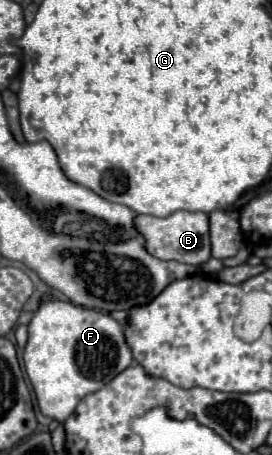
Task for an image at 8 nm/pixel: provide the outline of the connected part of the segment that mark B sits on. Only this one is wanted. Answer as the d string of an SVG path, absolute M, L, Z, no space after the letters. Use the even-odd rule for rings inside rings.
M176 211L164 219L152 217L152 215L138 215L136 227L140 227L140 233L146 237L148 251L156 255L158 259L176 259L180 263L194 265L200 271L200 265L210 259L210 235L209 235L209 213L201 211Z

